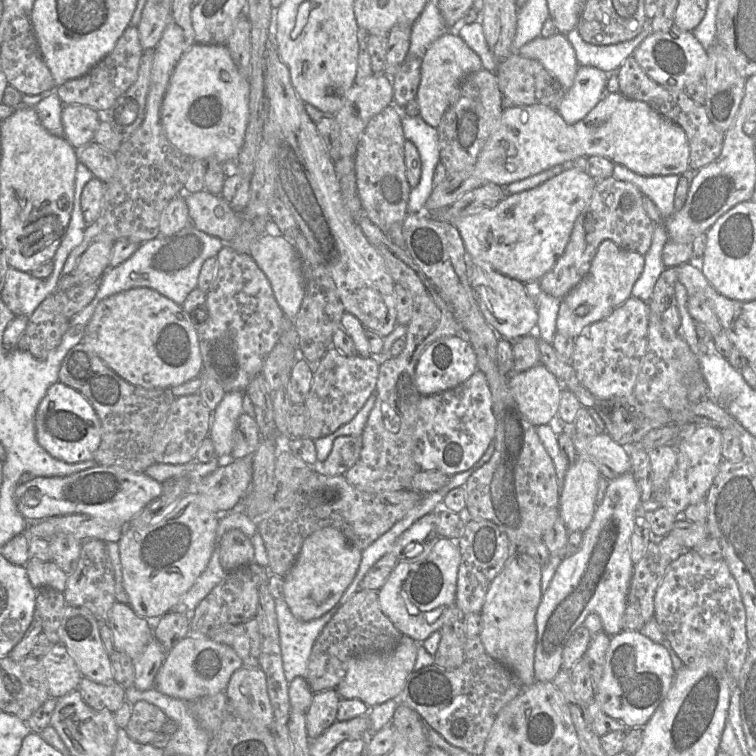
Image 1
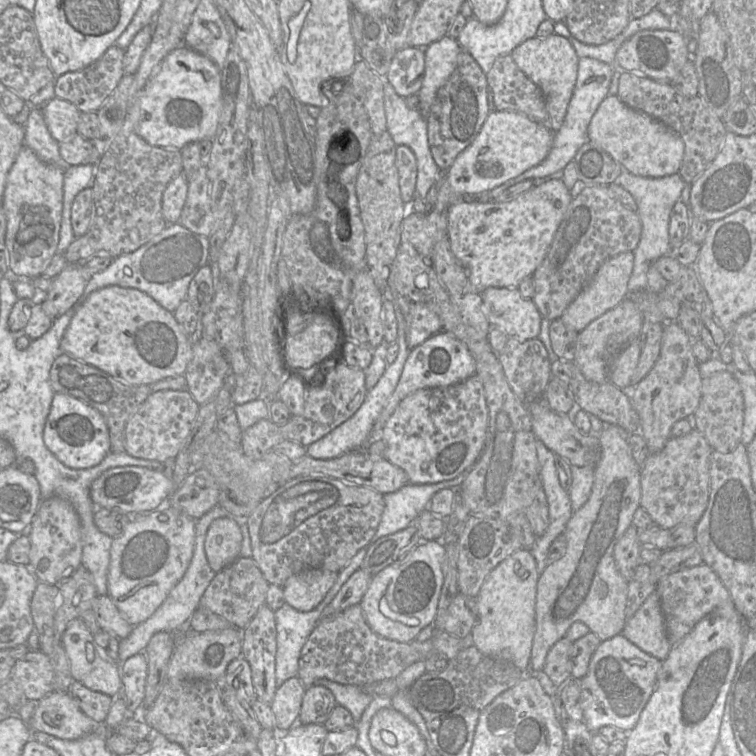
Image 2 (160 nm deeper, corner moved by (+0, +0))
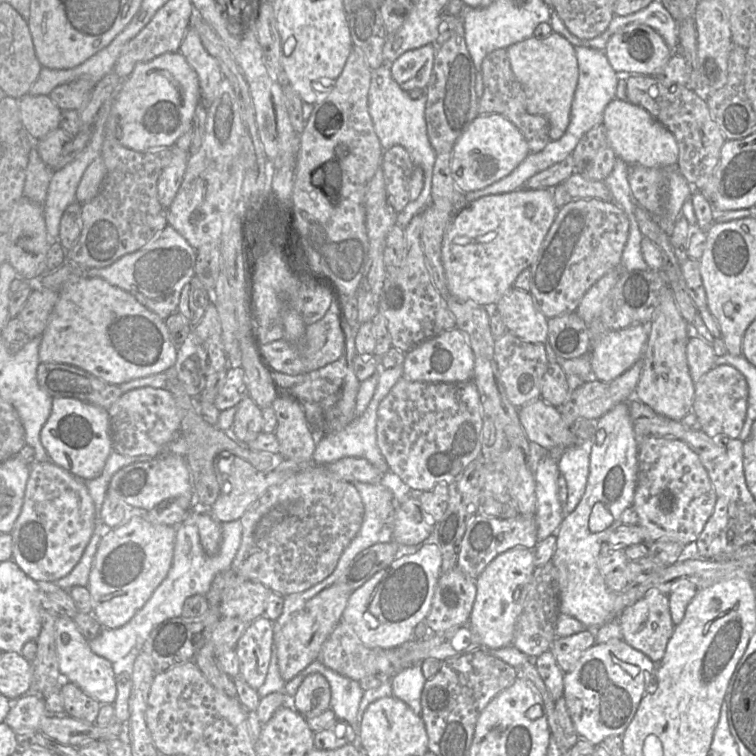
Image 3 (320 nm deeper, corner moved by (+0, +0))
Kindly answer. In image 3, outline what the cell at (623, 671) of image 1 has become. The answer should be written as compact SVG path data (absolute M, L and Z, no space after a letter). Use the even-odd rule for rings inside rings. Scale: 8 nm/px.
M623 639L588 648L574 669L564 673L563 697L580 739L599 746L610 736L622 736L641 699L654 685L656 667L656 663Z

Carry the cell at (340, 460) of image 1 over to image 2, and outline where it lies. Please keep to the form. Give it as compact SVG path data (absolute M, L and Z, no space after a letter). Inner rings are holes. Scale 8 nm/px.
M443 329L411 349L395 390L374 423L370 441L382 438L382 431L399 403L418 389L454 385L475 374L475 361L466 345Z

